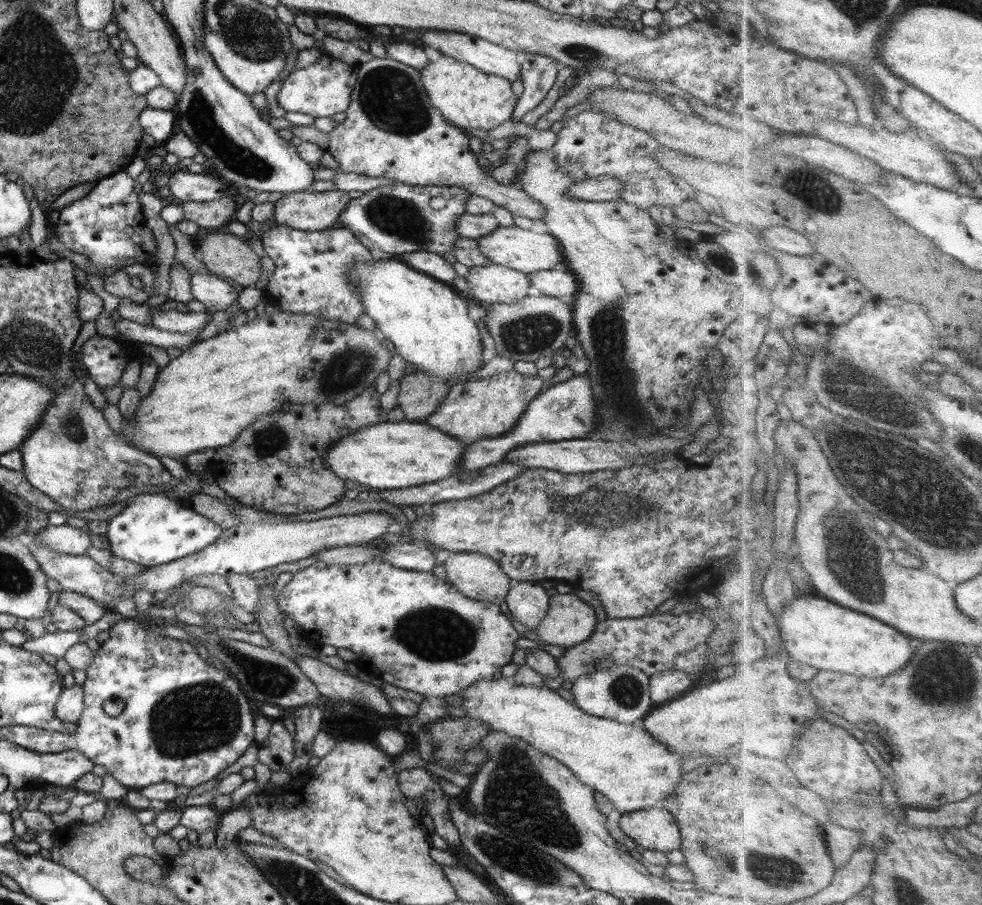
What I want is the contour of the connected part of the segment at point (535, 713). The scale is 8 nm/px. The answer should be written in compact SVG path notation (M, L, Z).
M511 677L480 679L459 693L464 698L461 706L466 710L465 716L479 718L490 727L490 732L504 733L527 742L532 748L565 764L586 786L607 796L621 814L660 806L660 802L672 794L680 782L680 767L684 765L682 759L672 754L667 745L656 741L641 724L620 724L586 714L551 688L522 685Z

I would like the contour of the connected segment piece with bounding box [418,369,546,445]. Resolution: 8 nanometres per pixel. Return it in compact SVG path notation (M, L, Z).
M514 369L485 379L454 382L435 412L418 421L453 436L464 445L484 438L502 437L516 426L529 402L539 394L544 385L546 381L539 376L527 377Z

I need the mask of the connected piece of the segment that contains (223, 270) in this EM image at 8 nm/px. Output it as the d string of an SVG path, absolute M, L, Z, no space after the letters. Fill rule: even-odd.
M226 229L215 234L203 233L195 237L198 258L212 274L232 278L236 284L252 287L262 276L260 259L244 237Z

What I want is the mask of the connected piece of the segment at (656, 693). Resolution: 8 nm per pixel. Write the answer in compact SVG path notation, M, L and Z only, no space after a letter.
M664 670L649 676L652 703L667 702L674 694L682 694L692 686L693 679L682 670Z

